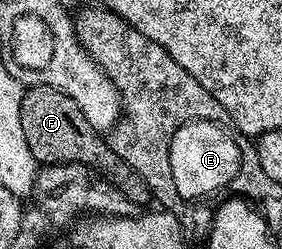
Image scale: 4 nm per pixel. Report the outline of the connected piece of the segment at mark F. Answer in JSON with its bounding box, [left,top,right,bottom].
[21,84,150,206]

